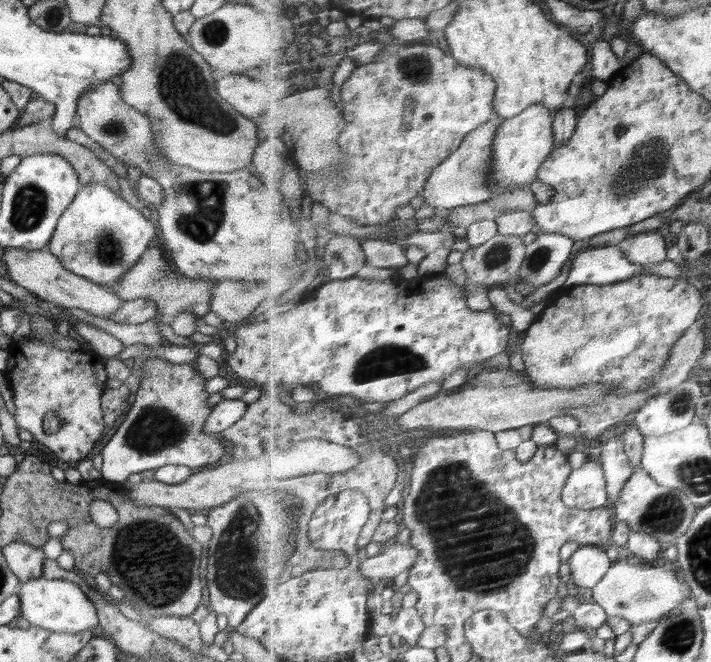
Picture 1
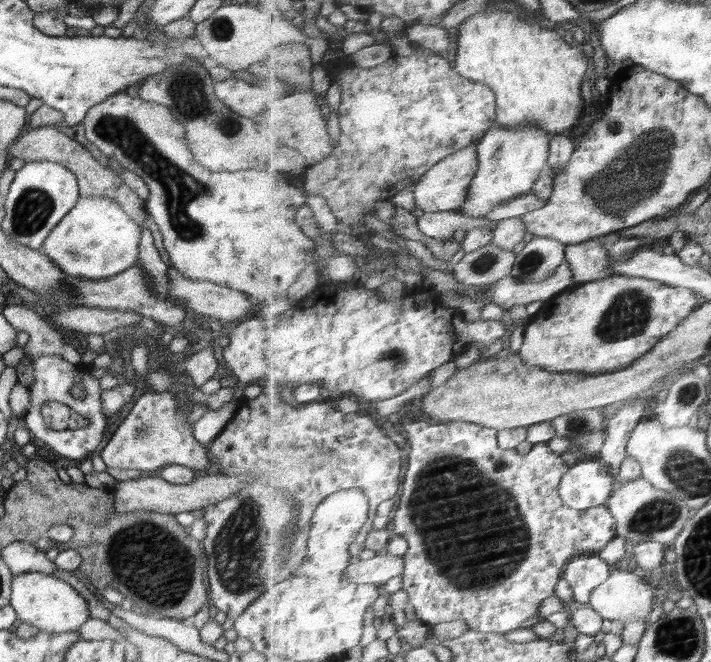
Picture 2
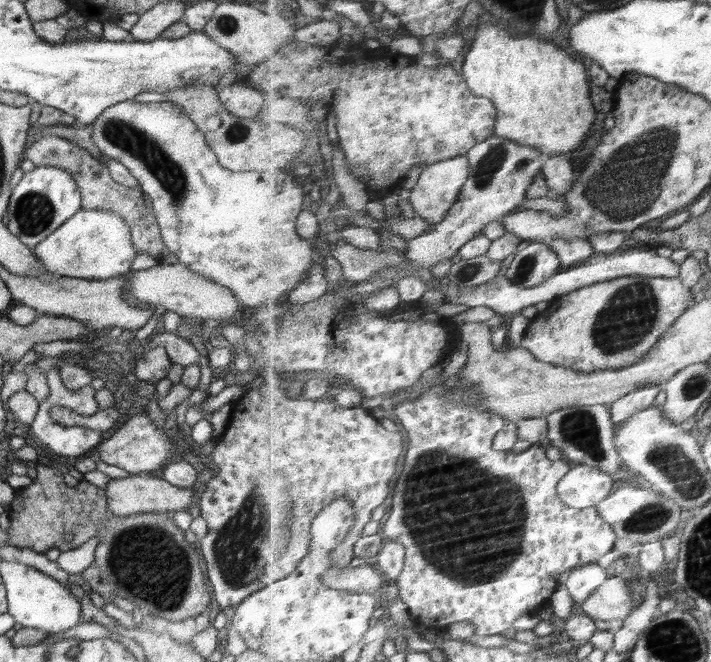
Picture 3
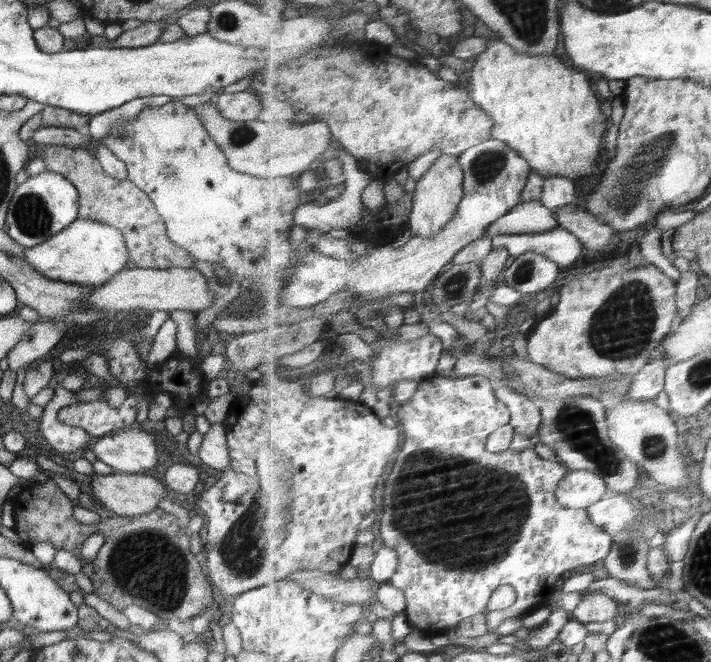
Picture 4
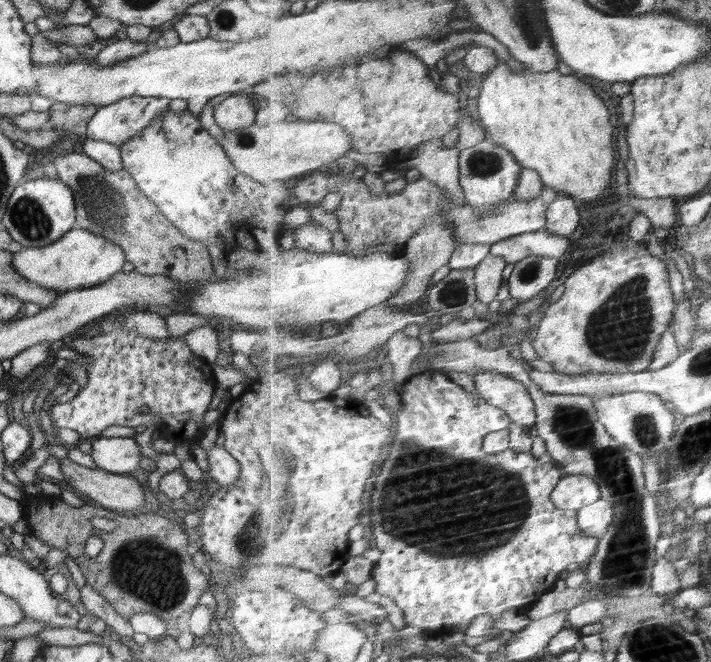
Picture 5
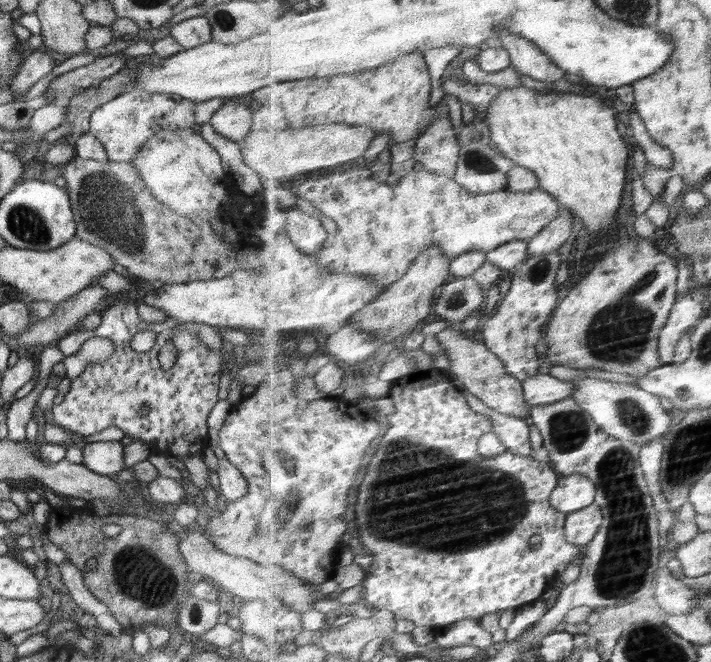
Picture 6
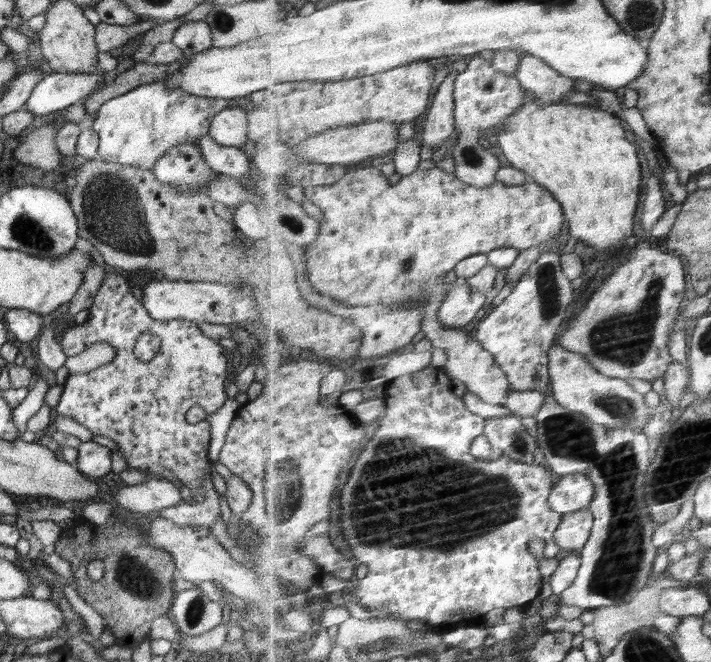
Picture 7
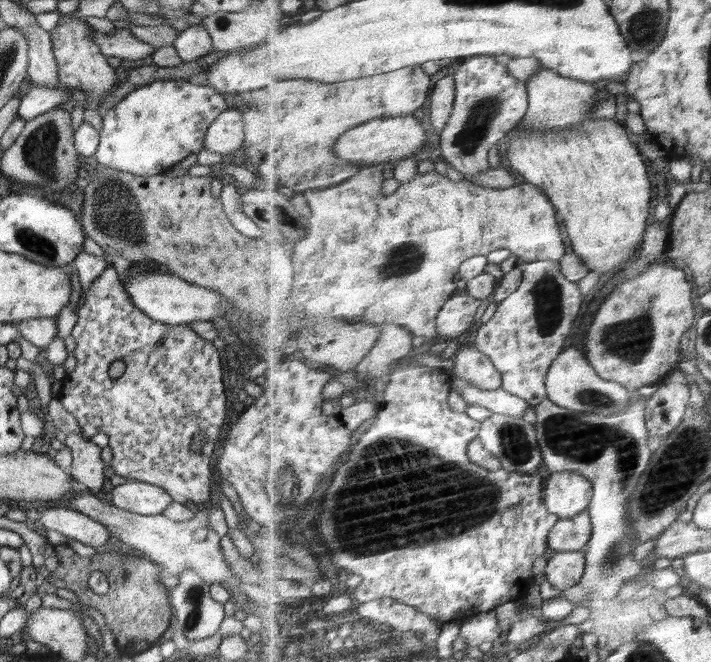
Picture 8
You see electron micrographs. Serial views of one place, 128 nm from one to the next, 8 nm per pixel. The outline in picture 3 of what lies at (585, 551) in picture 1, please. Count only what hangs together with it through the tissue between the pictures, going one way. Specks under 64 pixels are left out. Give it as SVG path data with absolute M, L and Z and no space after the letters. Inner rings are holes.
M599 562L586 563L569 571L564 583L570 590L570 597L574 598L574 602L576 602L572 615L584 613L581 608L582 604L610 578L608 570Z

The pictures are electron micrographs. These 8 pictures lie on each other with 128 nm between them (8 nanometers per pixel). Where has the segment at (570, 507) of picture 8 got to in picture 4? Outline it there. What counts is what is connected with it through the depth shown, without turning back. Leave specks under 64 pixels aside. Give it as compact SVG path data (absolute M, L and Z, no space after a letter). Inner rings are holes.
M571 469L562 479L557 494L567 507L587 509L611 494L611 490L603 475L588 469Z

